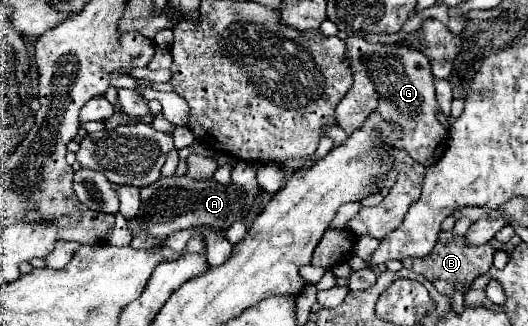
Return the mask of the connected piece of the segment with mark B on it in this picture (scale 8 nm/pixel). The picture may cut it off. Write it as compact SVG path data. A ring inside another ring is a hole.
M456 236L450 242L438 242L428 256L406 258L406 260L402 260L402 264L404 264L404 268L410 268L410 270L426 276L426 280L430 280L440 294L452 298L456 284L462 284L462 292L466 294L470 290L470 284L474 282L474 278L478 278L480 274L486 274L492 268L494 252L496 250L490 244L470 246L470 244L464 244L464 236Z

